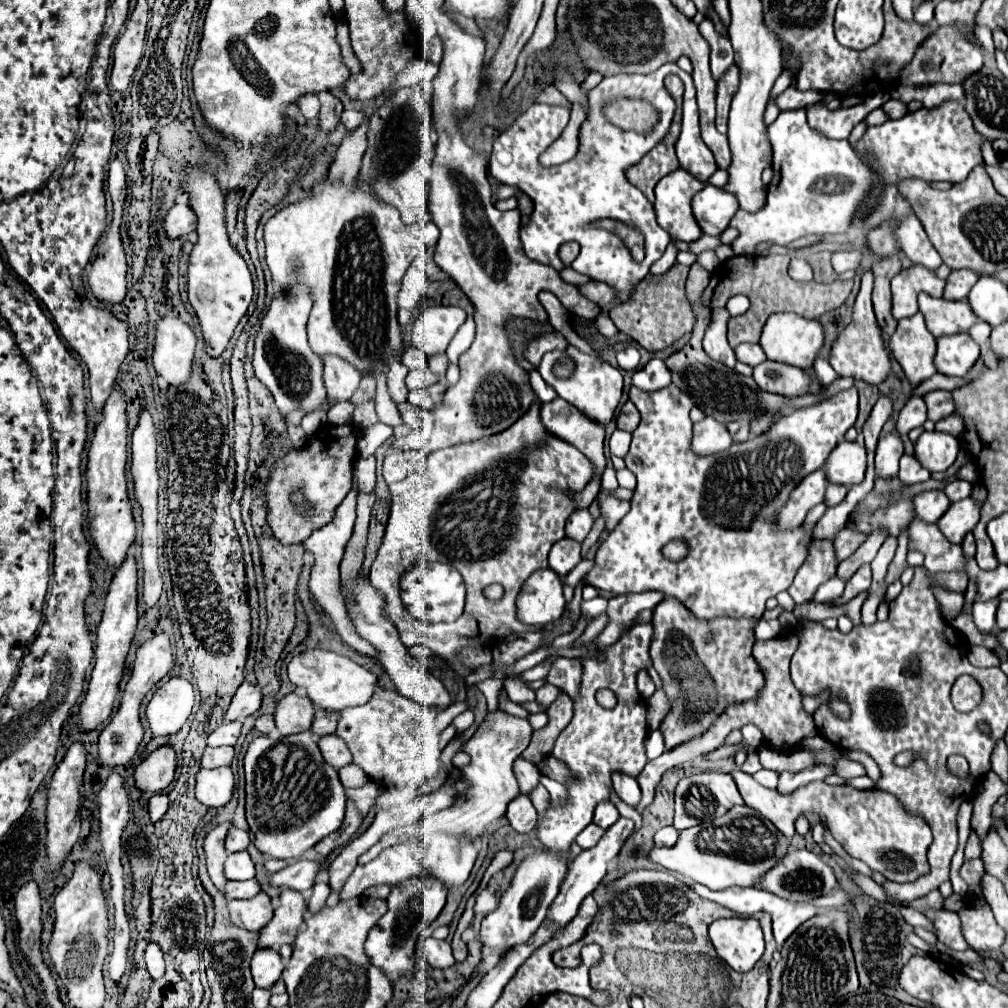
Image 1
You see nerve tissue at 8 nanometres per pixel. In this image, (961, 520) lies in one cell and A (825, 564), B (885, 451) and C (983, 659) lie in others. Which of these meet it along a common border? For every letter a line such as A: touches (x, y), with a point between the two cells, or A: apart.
A: apart
B: apart
C: apart

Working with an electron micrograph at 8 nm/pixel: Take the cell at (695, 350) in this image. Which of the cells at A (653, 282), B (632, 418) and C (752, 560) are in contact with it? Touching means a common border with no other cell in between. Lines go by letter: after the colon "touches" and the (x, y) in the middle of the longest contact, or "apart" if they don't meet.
A: touches (690, 300)
B: apart
C: touches (684, 392)

